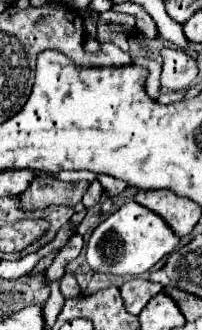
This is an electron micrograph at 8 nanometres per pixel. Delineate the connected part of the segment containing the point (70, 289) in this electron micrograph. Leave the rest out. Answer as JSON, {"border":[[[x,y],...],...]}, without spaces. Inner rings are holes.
{"border":[[[66,272],[66,274],[58,280],[58,284],[60,284],[60,292],[62,292],[64,298],[82,298],[80,288],[78,288],[78,282],[76,282],[76,278],[74,278],[70,272]]]}

